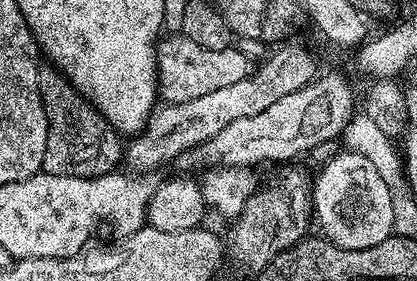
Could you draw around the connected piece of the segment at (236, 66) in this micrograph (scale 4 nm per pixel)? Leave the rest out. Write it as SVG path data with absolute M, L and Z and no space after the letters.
M183 33L165 34L156 44L156 90L165 104L194 101L194 97L203 97L205 93L214 93L226 85L242 81L242 77L251 75L253 70L254 63L251 63L247 53L239 51L236 45L230 45L226 49L205 49L195 41L190 41L190 37Z

